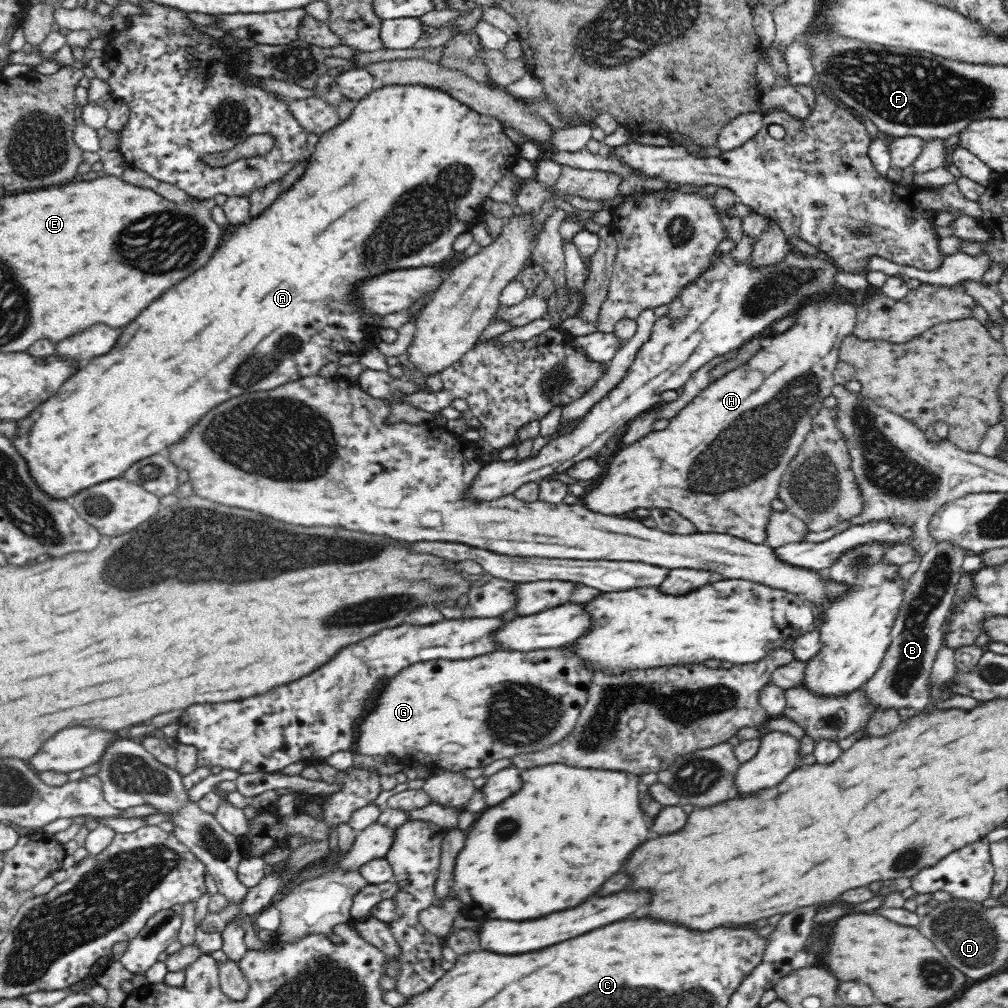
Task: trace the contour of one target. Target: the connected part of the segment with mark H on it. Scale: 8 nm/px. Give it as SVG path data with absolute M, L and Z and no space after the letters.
M837 292L834 294L822 294L810 303L803 305L795 314L794 324L783 334L774 335L768 342L761 347L758 352L752 355L743 365L736 367L734 370L727 372L721 378L710 383L703 389L691 402L670 418L669 425L663 430L652 430L645 434L640 440L634 440L632 444L628 444L620 448L610 462L608 472L602 474L596 481L596 486L586 493L582 498L583 503L590 510L598 513L613 515L618 517L625 512L632 512L635 508L662 508L670 509L678 512L683 518L694 524L697 532L700 533L716 533L726 534L732 537L741 538L744 541L752 542L752 544L760 545L766 541L767 525L771 515L770 502L776 500L778 490L784 471L788 468L790 461L799 453L806 435L812 432L812 420L818 414L818 410L822 408L824 398L830 396L835 384L833 372L839 360L839 348L844 338L849 334L853 334L853 328L857 319L857 307L854 306Z

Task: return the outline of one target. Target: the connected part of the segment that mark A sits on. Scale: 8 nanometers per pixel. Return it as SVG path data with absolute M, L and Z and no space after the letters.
M384 85L374 89L357 102L352 114L338 126L319 136L316 150L309 158L309 167L300 180L279 197L260 216L232 227L222 241L212 260L172 286L152 306L148 306L120 335L115 347L102 356L93 358L76 371L59 392L26 418L18 422L19 433L13 441L16 450L26 458L33 480L52 498L68 499L76 492L112 478L120 477L134 462L154 454L164 453L167 446L178 442L206 412L214 406L241 394L277 389L299 378L318 375L322 366L338 362L345 354L361 355L372 349L372 334L380 329L376 316L365 316L356 307L352 297L352 284L391 270L435 267L454 254L452 243L462 232L468 231L484 213L482 202L496 183L512 174L513 164L520 158L519 147L506 135L506 124L497 118L475 112L444 90L436 87L414 85Z

